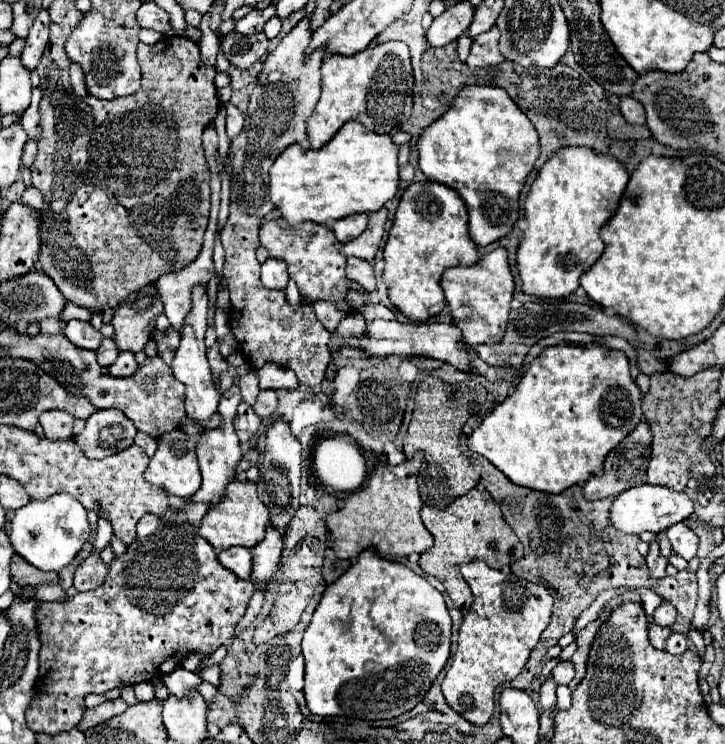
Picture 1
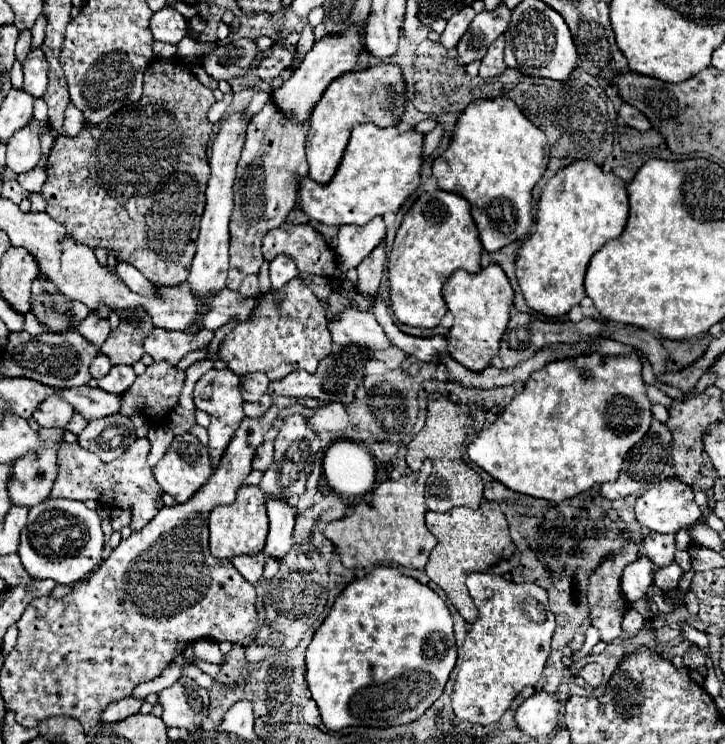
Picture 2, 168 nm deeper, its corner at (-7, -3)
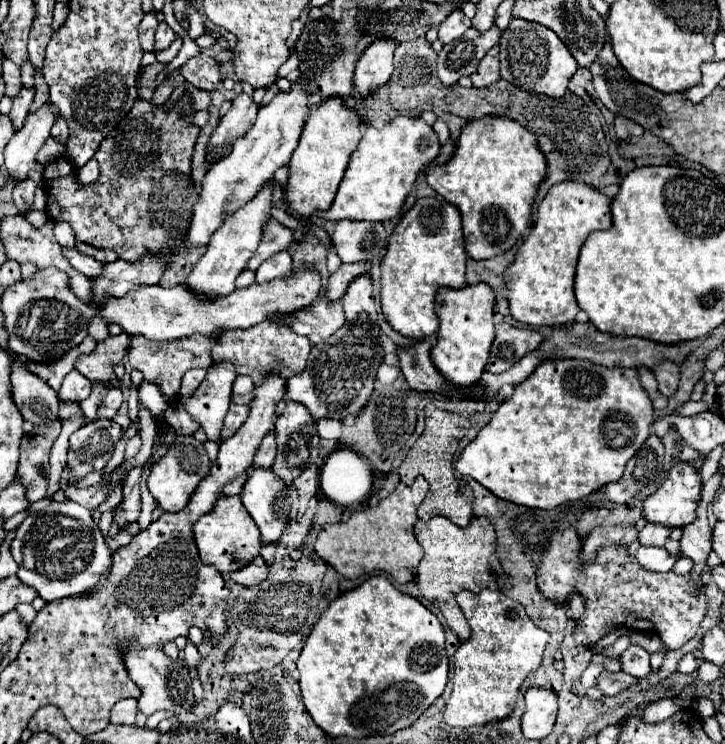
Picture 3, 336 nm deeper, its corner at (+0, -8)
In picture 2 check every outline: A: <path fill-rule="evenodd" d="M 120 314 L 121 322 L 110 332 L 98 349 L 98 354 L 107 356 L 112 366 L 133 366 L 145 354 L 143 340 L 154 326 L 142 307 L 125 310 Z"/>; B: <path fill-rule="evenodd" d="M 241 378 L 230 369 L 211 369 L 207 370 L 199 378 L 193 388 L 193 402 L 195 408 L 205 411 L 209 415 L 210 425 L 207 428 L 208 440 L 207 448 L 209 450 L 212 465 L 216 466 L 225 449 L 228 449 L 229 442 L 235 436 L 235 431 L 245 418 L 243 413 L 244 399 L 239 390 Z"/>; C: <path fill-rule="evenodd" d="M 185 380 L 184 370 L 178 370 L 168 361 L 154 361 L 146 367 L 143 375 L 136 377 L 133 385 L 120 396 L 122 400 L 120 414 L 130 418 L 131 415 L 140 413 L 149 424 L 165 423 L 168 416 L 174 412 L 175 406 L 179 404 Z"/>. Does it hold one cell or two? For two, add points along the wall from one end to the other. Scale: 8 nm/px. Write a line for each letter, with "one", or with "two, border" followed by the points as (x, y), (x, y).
A: one
B: one
C: one

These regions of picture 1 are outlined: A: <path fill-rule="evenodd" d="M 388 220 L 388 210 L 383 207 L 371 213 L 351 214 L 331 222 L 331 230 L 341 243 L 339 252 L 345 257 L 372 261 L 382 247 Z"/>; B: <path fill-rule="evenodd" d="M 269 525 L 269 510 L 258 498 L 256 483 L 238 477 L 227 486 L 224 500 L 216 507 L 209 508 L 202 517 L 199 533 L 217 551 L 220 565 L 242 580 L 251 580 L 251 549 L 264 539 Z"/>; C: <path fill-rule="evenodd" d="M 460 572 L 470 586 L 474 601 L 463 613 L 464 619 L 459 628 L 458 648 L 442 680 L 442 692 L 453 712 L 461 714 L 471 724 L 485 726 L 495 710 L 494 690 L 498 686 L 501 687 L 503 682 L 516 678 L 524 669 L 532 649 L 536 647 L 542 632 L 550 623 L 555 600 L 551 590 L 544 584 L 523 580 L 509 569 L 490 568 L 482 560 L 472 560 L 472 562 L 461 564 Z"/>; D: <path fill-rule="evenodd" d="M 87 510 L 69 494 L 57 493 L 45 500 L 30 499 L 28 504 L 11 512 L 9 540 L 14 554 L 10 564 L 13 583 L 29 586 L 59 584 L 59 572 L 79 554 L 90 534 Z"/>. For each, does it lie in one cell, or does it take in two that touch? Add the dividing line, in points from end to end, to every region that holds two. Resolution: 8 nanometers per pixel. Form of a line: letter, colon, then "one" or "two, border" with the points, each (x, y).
A: two, border (368, 213), (366, 228), (357, 237), (341, 243)
B: two, border (250, 549), (241, 545), (234, 545), (217, 553)
C: one
D: two, border (14, 553), (18, 553), (39, 569), (58, 572)

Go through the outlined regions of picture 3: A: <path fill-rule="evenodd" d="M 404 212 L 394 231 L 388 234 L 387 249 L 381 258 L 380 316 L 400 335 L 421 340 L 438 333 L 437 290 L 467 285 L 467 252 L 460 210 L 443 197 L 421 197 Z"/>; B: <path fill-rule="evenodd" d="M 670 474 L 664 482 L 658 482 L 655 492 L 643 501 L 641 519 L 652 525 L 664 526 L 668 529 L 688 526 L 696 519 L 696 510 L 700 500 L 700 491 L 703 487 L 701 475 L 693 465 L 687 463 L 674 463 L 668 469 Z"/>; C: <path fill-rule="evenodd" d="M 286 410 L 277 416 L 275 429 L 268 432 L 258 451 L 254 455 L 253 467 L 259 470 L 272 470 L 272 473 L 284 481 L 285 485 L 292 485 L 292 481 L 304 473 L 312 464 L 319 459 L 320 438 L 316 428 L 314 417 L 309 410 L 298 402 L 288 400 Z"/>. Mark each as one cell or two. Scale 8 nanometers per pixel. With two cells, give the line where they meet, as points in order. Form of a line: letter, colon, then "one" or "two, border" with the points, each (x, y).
A: one
B: one
C: two, border (274, 431), (276, 455), (270, 468)

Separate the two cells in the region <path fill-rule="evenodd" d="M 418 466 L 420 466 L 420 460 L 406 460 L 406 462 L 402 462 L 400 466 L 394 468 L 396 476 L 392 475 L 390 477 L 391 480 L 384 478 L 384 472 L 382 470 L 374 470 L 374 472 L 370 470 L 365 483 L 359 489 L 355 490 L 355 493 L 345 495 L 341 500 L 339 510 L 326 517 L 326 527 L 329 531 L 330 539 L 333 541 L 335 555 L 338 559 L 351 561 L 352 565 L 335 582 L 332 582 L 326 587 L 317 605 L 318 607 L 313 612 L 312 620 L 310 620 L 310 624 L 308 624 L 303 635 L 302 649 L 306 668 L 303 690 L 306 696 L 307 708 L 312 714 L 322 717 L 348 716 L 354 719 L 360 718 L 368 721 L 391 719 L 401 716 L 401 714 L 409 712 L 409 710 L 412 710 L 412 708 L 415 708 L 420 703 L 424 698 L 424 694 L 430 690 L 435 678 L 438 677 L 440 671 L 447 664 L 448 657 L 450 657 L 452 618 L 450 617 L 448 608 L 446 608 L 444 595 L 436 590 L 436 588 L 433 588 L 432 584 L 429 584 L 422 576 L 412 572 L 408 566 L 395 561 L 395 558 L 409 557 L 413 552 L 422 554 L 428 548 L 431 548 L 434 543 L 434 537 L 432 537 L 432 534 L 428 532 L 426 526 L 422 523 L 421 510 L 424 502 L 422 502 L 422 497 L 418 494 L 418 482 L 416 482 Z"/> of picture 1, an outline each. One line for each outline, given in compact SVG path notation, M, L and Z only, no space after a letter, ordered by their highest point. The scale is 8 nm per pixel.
M420 460L402 462L400 466L394 468L396 476L392 475L391 480L384 478L382 470L374 470L374 472L370 470L365 483L355 490L355 493L349 493L342 498L339 510L326 517L326 527L330 539L333 541L333 550L338 559L347 559L354 562L360 553L367 549L376 549L381 557L395 559L403 556L409 557L413 552L422 554L422 552L431 548L434 537L422 523L421 517L424 502L422 502L422 497L418 494L418 482L416 482L418 466L420 466Z
M376 549L363 550L363 553L360 553L357 559L352 562L352 565L335 582L326 587L317 605L318 607L313 612L312 620L310 620L310 624L305 629L302 642L306 668L303 690L308 710L312 714L322 717L348 716L354 719L360 718L362 720L373 721L396 718L415 708L424 698L424 694L430 690L432 683L438 677L440 671L443 670L445 664L447 664L448 657L451 654L452 618L448 608L446 608L444 599L444 595L441 592L433 588L432 584L429 584L422 576L412 572L408 566L400 564L395 559L381 557Z

